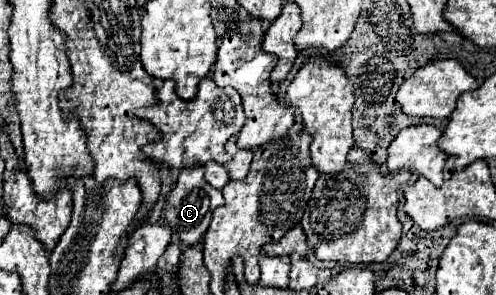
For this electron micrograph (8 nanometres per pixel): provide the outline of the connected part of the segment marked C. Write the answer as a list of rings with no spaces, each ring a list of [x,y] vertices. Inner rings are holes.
[[[196,167],[196,169],[182,169],[180,171],[180,177],[168,197],[168,205],[164,209],[164,221],[166,225],[174,231],[174,237],[180,245],[184,247],[192,247],[192,245],[198,245],[204,237],[204,231],[208,229],[210,225],[210,219],[212,219],[212,211],[216,207],[224,205],[224,197],[222,197],[222,191],[210,187],[206,181],[204,181],[204,167]]]

